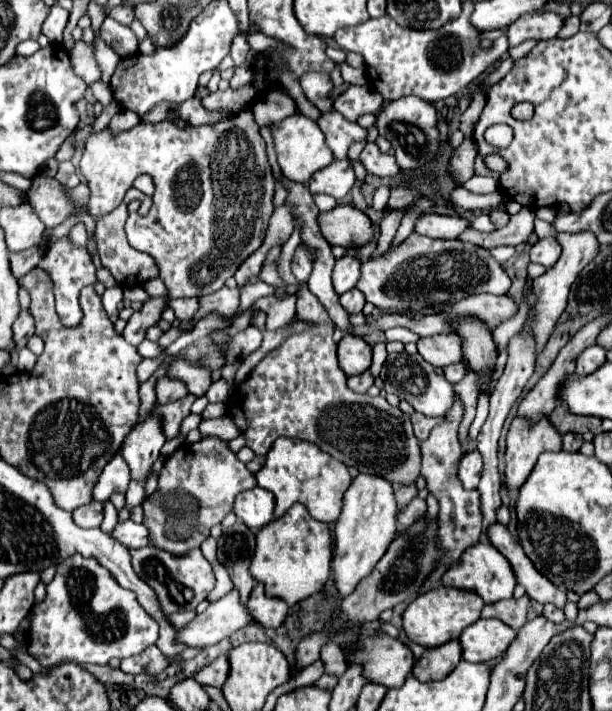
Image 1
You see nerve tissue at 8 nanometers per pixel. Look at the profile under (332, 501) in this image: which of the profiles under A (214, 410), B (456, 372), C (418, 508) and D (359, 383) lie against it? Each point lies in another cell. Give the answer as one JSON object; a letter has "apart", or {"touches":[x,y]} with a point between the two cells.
{"A":"apart","B":"apart","C":"apart","D":"apart"}

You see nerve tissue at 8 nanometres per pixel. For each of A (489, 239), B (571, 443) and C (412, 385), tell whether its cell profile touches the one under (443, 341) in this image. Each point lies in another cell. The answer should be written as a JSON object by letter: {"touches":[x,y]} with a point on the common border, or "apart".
{"A":"apart","B":"apart","C":{"touches":[428,361]}}

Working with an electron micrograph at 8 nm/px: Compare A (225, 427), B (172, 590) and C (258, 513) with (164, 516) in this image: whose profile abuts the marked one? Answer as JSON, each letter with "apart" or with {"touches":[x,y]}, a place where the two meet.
{"A":{"touches":[215,437]},"B":{"touches":[171,552]},"C":{"touches":[240,493]}}

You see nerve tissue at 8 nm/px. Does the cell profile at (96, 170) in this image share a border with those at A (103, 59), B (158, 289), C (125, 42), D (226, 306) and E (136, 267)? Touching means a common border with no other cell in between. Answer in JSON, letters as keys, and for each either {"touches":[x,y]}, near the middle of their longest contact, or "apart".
{"A":"apart","B":{"touches":[165,287]},"C":"apart","D":{"touches":[210,293]},"E":{"touches":[138,249]}}

